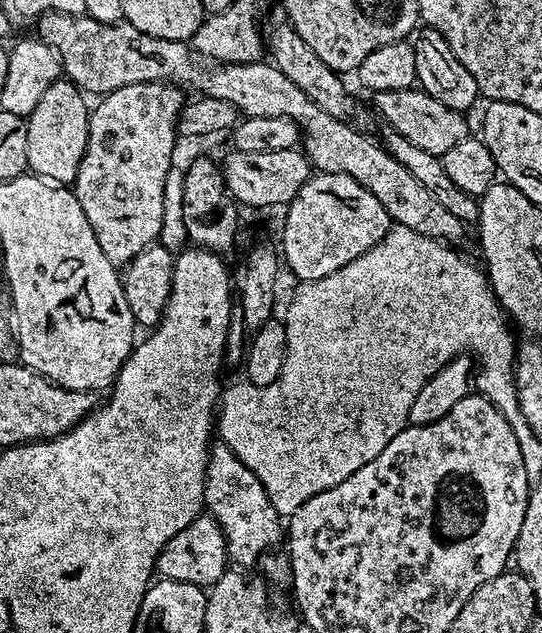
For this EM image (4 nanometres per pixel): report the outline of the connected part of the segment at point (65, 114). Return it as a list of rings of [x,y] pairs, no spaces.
[[[69,80],[54,82],[52,88],[40,96],[40,104],[36,104],[26,119],[29,173],[55,184],[74,183],[88,144],[91,107],[86,106],[85,100],[78,87]]]

